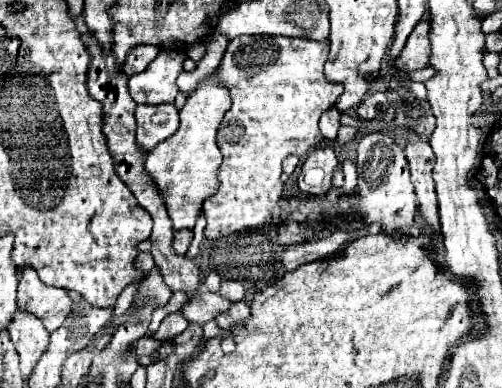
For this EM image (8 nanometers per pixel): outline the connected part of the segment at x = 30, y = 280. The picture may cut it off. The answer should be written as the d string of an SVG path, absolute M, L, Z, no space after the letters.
M26 264L22 269L22 280L18 284L18 306L30 310L36 318L42 320L48 332L54 332L70 314L72 300L66 290L42 284L34 268Z

